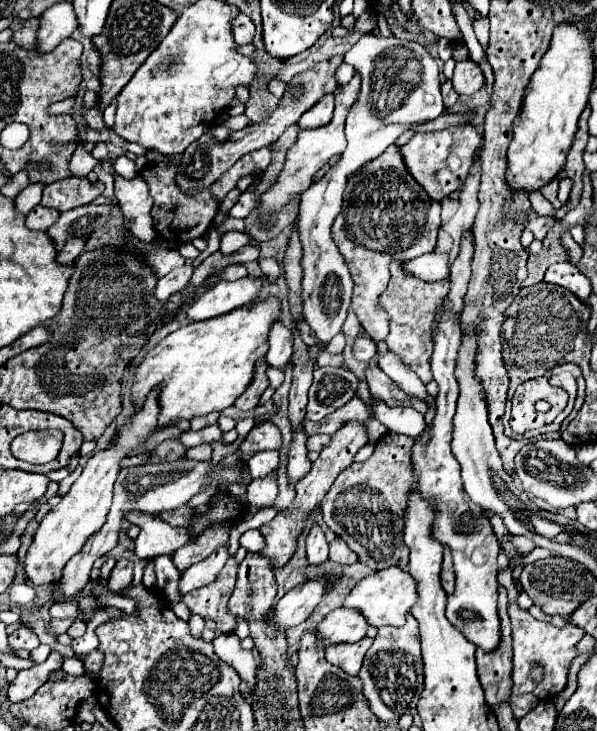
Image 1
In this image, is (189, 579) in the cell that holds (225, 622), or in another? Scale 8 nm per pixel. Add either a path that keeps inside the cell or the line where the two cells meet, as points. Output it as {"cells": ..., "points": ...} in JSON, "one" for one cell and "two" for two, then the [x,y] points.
{"cells":"two","points":[[184,595],[213,583],[221,573],[223,566],[227,563],[229,556]]}

